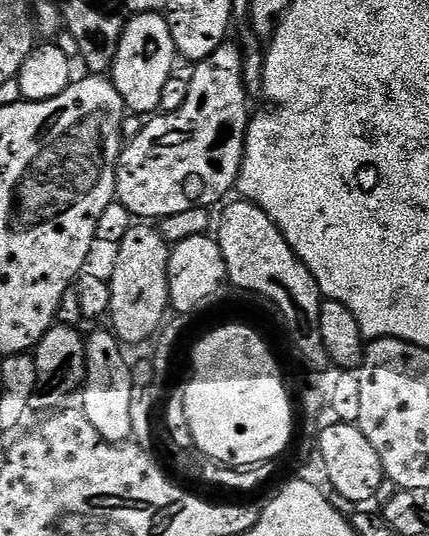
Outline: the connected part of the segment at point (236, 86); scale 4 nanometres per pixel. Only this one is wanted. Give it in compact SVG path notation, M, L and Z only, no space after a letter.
M227 42L207 60L197 61L193 68L194 77L189 77L187 98L178 112L158 114L147 119L143 123L147 124L131 140L129 137L118 157L116 200L134 218L161 222L165 216L181 214L184 210L210 210L214 208L213 204L221 205L227 199L225 196L235 191L246 153L246 131L252 119L250 104L246 101L246 84L242 81L242 52L233 42Z

